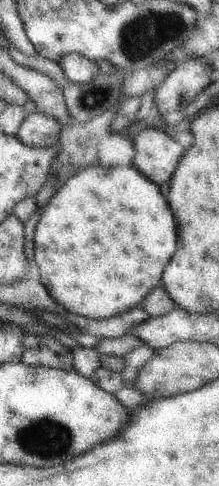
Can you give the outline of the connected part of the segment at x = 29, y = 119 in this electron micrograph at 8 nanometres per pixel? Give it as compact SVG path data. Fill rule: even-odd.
M30 109L16 134L23 145L45 149L56 147L61 136L61 124L52 116Z

